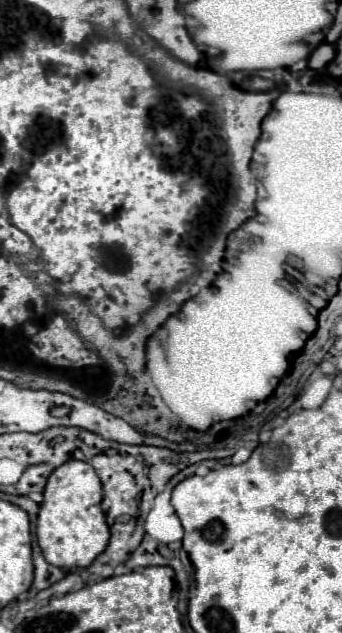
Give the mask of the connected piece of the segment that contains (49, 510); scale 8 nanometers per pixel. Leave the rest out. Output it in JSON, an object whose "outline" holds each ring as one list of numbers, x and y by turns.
{"outline":[[66,461,54,473,48,477,46,489,44,489,44,501,40,503,40,513,38,513,38,523,36,523,36,537,38,545,46,557,46,561,54,567,90,567,98,553,106,549,110,541,110,527,106,521,106,513,102,511,102,483,90,463,84,461]]}

